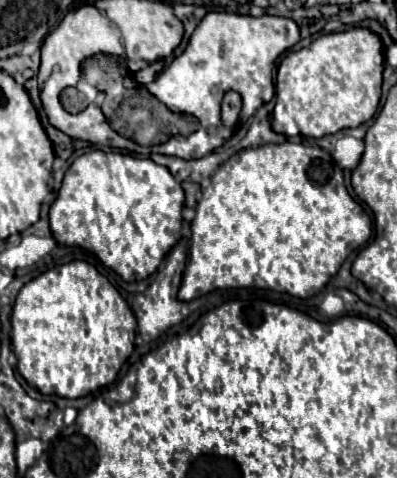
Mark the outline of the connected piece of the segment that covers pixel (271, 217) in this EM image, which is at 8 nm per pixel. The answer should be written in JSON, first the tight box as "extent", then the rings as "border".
{"extent":[177,142,371,300],"border":[[[293,142],[245,148],[217,168],[197,202],[195,218],[191,220],[189,262],[177,298],[193,300],[211,290],[249,286],[309,298],[321,292],[349,252],[363,246],[369,238],[371,218],[363,206],[349,196],[343,172],[329,152],[319,146]]]}

